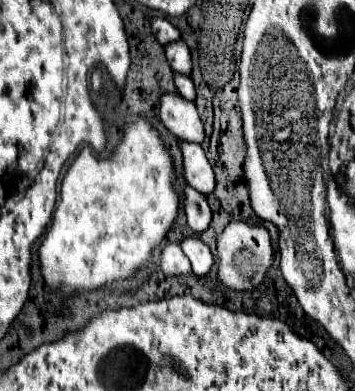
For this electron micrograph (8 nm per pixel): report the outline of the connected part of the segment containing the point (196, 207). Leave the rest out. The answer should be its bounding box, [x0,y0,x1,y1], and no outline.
[184,187,212,233]

